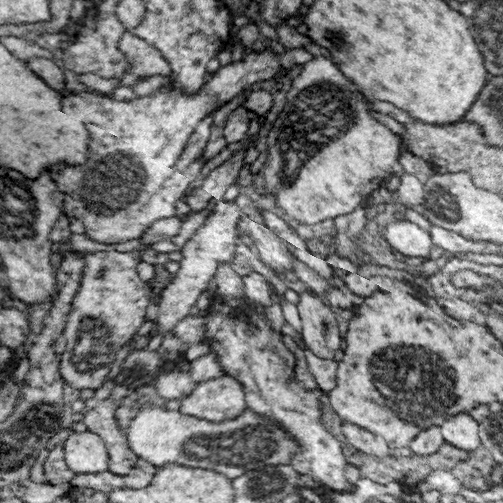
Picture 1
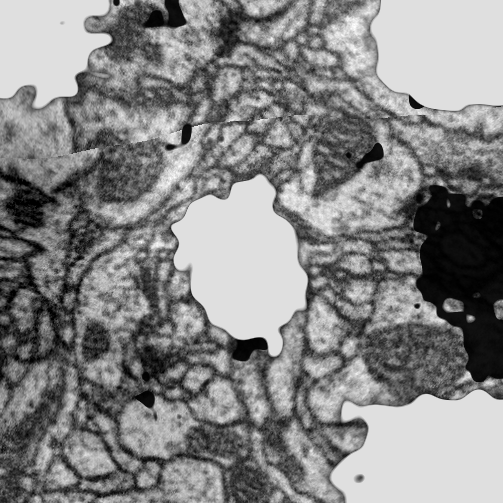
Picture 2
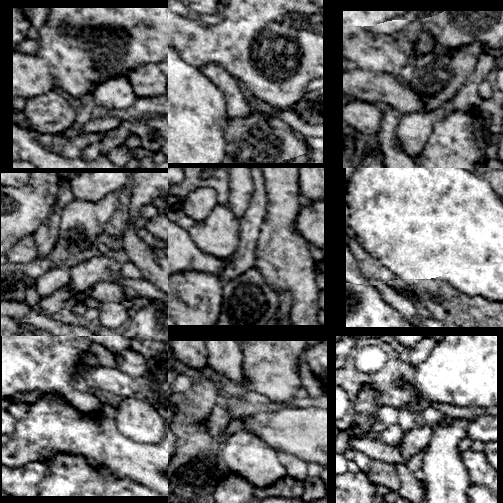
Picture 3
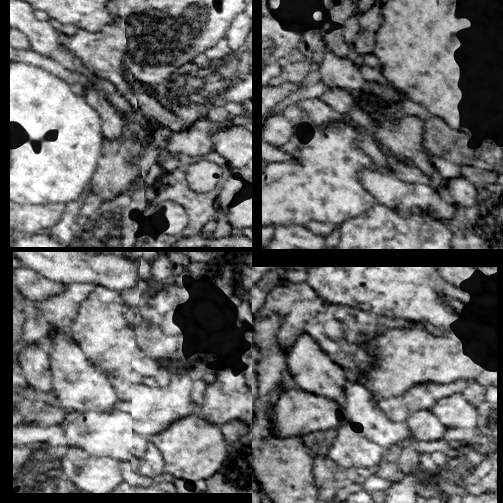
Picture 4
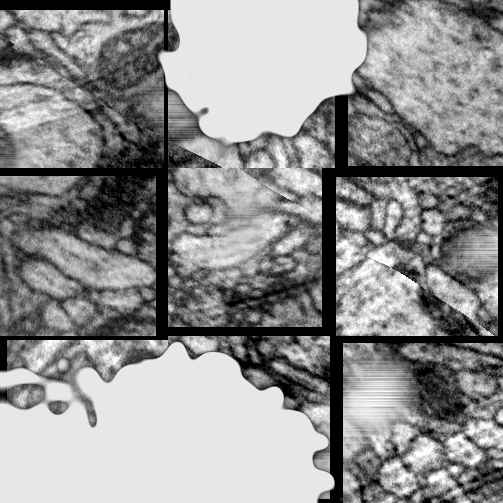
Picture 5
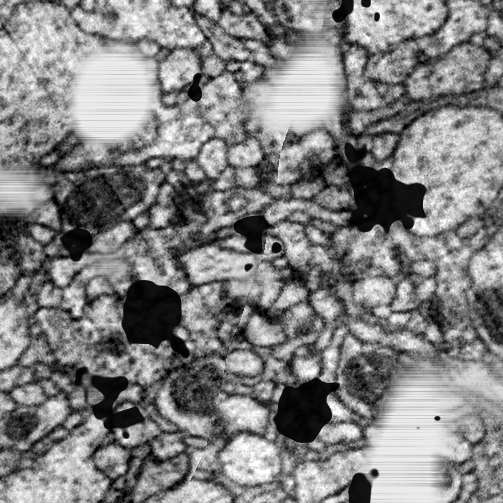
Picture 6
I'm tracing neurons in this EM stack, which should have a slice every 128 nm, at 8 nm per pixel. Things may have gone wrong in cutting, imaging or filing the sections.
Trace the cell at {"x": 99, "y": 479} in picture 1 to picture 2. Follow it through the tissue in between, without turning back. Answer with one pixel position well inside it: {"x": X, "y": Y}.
{"x": 119, "y": 481}

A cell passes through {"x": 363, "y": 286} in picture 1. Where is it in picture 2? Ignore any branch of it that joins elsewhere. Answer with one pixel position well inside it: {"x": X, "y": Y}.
{"x": 358, "y": 266}

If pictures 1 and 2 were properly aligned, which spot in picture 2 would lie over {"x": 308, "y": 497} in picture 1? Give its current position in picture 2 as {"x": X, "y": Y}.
{"x": 283, "y": 499}

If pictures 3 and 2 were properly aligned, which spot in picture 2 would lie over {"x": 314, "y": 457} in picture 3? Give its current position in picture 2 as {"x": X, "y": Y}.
{"x": 146, "y": 455}

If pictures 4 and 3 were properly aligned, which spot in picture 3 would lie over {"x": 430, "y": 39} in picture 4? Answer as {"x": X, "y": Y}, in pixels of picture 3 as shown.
{"x": 414, "y": 218}

